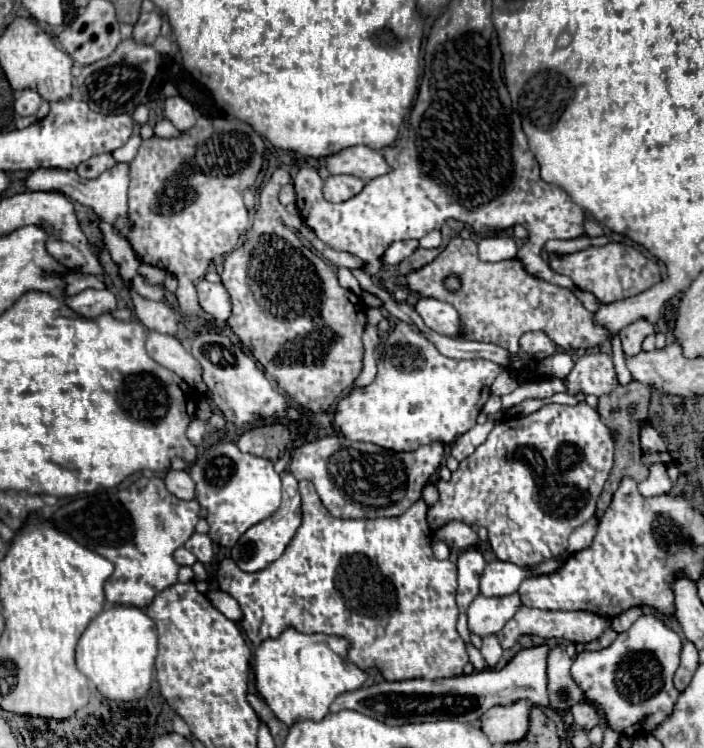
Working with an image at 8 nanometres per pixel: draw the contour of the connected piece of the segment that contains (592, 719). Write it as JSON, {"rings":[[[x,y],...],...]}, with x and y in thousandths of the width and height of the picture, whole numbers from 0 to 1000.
{"rings":[[[820,941],[820,944],[814,944],[814,963],[817,963],[817,968],[822,971],[822,973],[828,973],[828,976],[839,976],[842,971],[848,971],[848,965],[851,965],[851,957],[848,957],[848,952],[839,947],[839,944],[831,944],[831,941]]]}

